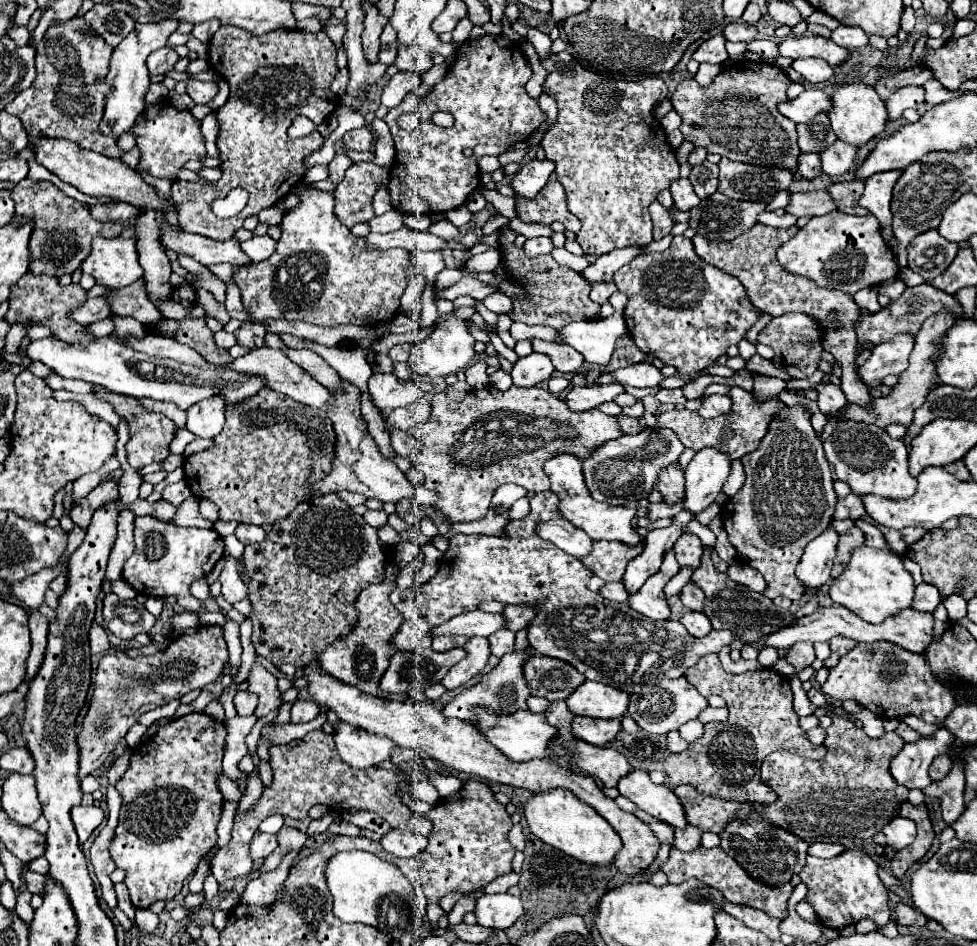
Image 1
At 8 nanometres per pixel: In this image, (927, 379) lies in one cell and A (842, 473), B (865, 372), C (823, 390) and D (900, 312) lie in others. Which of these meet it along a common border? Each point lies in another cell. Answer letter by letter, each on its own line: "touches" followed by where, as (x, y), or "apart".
A: touches (862, 423)
B: touches (908, 357)
C: touches (838, 410)
D: touches (935, 313)

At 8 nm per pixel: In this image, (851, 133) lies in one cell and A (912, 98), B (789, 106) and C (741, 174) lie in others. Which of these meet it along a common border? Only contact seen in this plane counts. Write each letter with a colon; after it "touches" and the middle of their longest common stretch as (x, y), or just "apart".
A: touches (887, 111)
B: touches (832, 104)
C: apart

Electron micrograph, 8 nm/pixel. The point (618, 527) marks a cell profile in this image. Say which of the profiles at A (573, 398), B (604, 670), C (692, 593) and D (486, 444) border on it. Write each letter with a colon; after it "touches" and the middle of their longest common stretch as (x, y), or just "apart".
A: apart
B: touches (558, 502)
C: apart
D: touches (553, 457)

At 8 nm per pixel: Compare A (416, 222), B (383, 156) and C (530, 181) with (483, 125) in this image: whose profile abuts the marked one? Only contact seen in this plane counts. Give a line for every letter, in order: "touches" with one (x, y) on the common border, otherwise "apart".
A: touches (417, 213)
B: touches (392, 139)
C: apart

